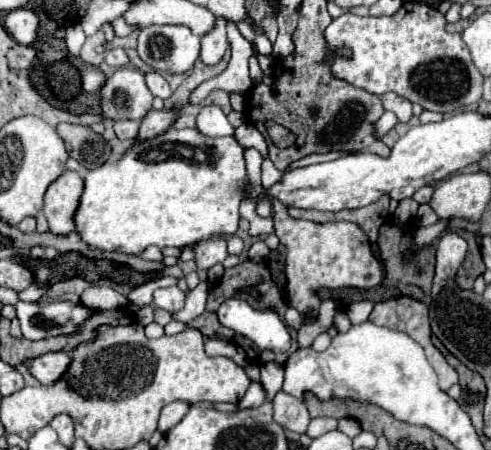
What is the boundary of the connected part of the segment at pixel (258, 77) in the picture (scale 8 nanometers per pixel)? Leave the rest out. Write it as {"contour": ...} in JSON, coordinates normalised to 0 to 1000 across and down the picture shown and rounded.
{"contour":[[[513,100],[517,104],[517,118],[513,118],[513,127],[509,127],[509,176],[517,180],[517,189],[521,184],[530,184],[534,180],[534,158],[530,158],[530,144],[525,144],[525,113],[521,113],[521,100]]]}

